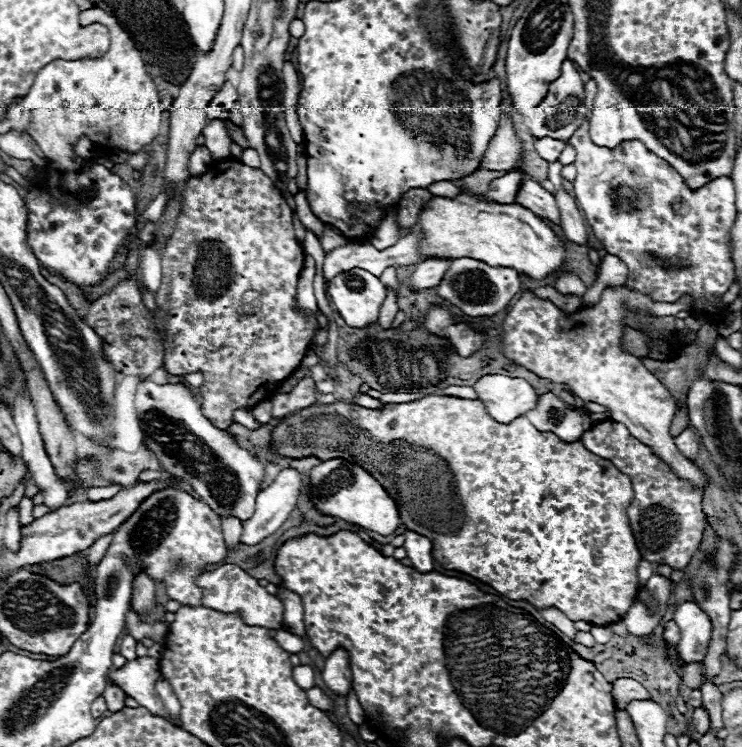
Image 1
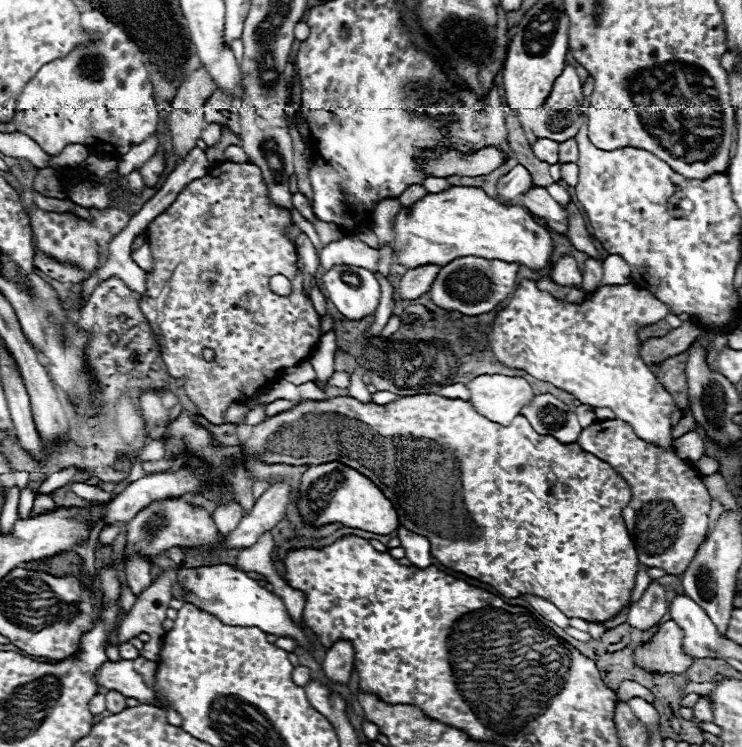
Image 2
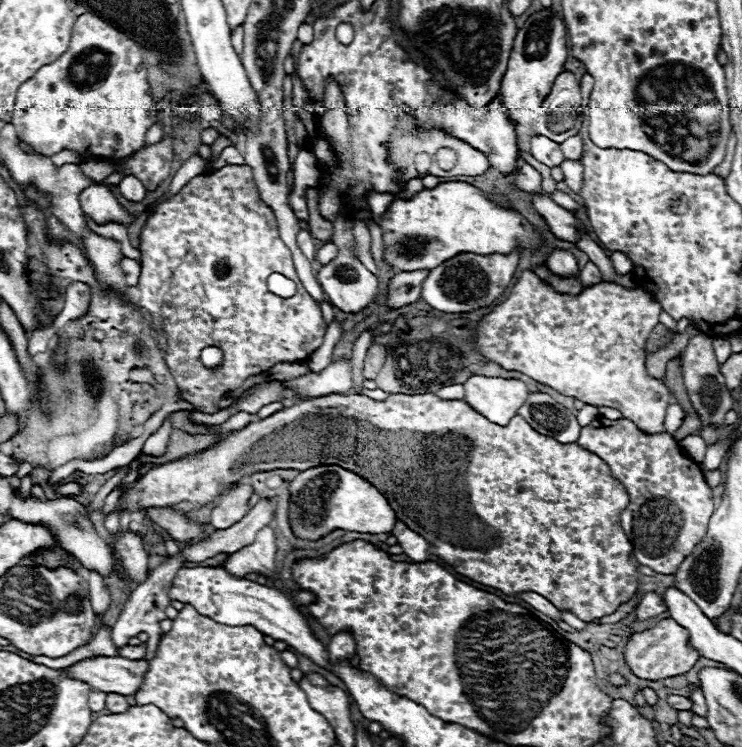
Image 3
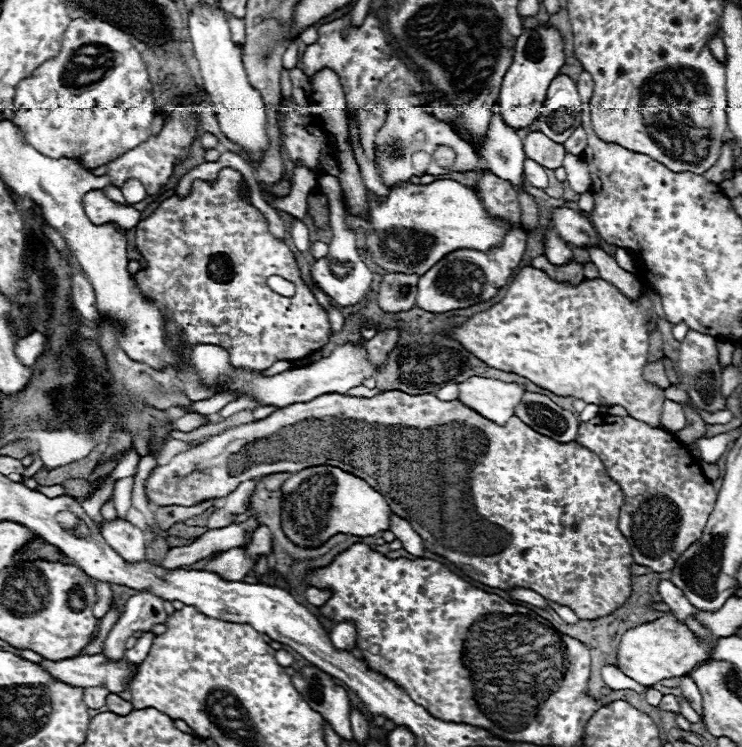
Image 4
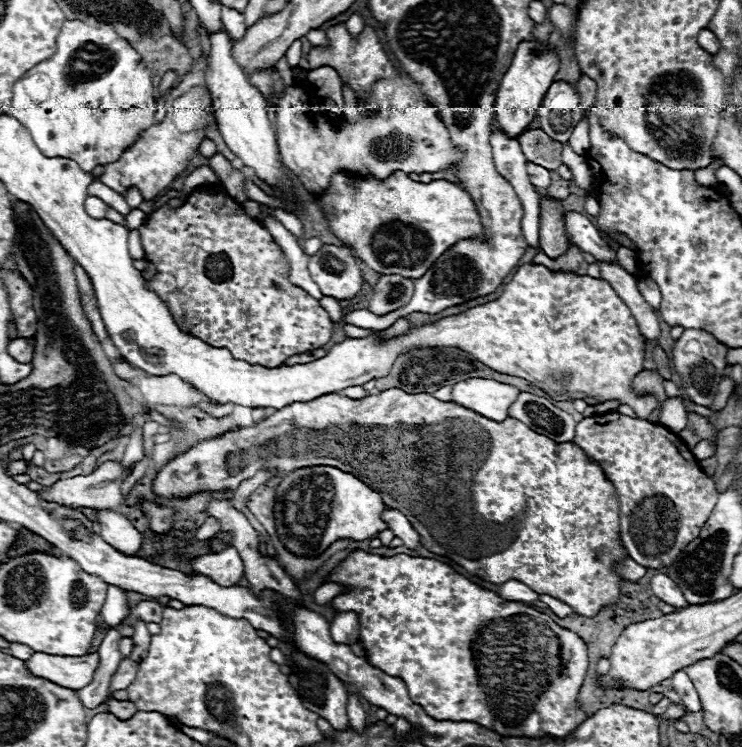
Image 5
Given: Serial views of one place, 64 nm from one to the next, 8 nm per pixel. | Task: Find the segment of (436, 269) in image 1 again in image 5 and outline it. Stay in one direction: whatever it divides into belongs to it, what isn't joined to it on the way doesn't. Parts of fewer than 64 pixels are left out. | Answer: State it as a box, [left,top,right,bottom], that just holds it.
[368,274,414,316]

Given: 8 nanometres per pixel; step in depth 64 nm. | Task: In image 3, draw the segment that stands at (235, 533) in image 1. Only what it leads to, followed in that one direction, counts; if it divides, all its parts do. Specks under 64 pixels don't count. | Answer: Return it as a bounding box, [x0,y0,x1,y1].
[210,484,252,530]

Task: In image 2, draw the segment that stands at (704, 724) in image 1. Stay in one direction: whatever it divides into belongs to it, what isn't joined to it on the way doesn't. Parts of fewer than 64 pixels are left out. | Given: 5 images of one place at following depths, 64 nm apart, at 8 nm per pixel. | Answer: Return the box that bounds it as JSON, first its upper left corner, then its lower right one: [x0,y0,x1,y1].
[692,696,712,722]

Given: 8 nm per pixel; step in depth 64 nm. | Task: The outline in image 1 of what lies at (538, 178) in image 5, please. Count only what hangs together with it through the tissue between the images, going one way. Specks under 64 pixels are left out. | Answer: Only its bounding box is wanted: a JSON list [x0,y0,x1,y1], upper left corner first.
[484,170,524,204]

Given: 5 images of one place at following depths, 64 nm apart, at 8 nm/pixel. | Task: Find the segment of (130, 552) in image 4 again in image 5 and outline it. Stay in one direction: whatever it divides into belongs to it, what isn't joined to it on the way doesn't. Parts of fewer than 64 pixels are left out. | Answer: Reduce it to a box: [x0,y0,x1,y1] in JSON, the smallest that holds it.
[96,510,142,556]

